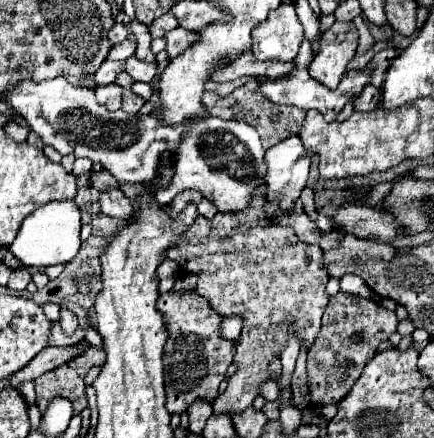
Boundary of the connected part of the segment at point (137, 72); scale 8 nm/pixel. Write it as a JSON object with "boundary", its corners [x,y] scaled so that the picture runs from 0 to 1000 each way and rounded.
{"boundary":[[[311,128],[288,137],[288,164],[320,187],[348,187],[362,174],[362,146],[334,146]]]}

